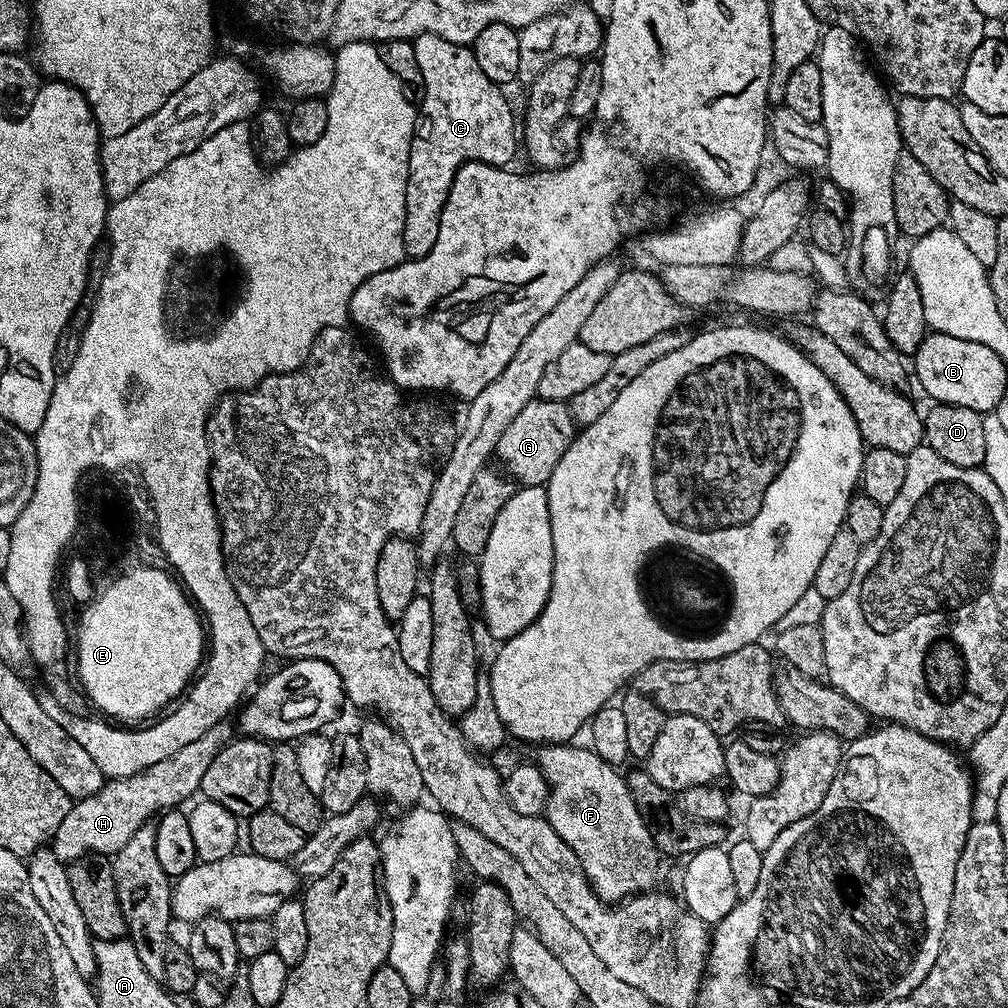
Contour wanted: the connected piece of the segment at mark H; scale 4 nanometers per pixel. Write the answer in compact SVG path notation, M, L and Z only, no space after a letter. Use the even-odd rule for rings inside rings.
M221 722L215 724L210 730L206 730L206 734L202 734L202 738L198 738L194 742L186 742L182 746L182 750L170 754L170 758L162 758L162 762L154 762L154 766L146 766L146 770L142 770L133 776L117 776L109 779L94 794L90 794L86 798L75 801L73 803L70 814L66 814L66 818L62 818L62 826L58 826L55 836L50 841L52 853L65 862L74 861L89 853L111 857L118 850L122 850L122 846L126 846L126 842L130 842L130 838L134 834L134 830L138 830L138 826L149 823L157 814L175 809L180 806L183 800L191 801L193 797L200 791L200 783L206 775L206 770L210 767L210 762L214 762L214 758L223 750L224 745L233 739L234 728L232 732L231 723Z

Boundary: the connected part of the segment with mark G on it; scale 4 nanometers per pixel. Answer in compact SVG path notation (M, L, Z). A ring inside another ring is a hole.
M537 398L522 406L514 422L506 426L506 430L498 438L494 456L504 463L503 471L517 485L544 486L573 439L574 428L569 421L567 407L559 400Z

